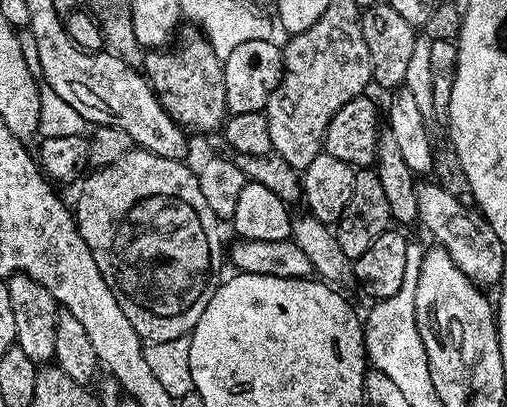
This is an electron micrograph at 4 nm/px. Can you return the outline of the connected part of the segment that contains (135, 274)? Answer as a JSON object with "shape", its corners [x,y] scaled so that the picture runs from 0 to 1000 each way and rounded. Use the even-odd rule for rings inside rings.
{"shape":[[[264,361],[249,381],[241,381],[233,400],[217,400],[209,410],[176,423],[154,455],[158,477],[150,484],[150,504],[146,501],[146,531],[158,585],[170,597],[170,607],[178,607],[185,646],[193,646],[193,666],[201,666],[201,686],[209,686],[209,705],[225,715],[225,735],[233,735],[233,754],[241,754],[241,774],[256,784],[256,803],[272,813],[278,838],[286,843],[371,828],[391,794],[398,764],[406,764],[406,744],[414,744],[428,705],[438,695],[434,658],[440,656],[442,641],[446,651],[446,592],[442,602],[440,587],[434,585],[438,545],[406,501],[406,489],[398,482],[398,459],[391,459],[387,425],[371,418],[367,408],[363,396],[320,391],[320,381],[304,381],[296,371]]]}

